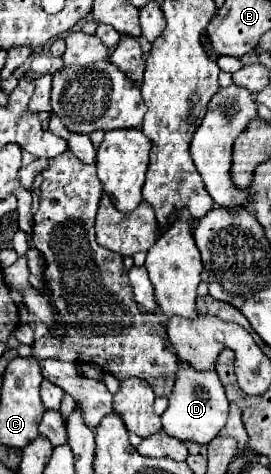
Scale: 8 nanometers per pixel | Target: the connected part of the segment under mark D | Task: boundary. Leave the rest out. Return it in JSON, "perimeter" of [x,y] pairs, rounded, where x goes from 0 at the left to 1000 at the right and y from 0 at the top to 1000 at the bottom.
{"perimeter":[[[664,764],[649,785],[649,806],[627,831],[627,852],[598,873],[598,907],[620,907],[620,916],[649,920],[657,928],[768,937],[827,903],[834,878],[841,878],[841,844],[797,781],[775,776],[738,785],[716,772]]]}

